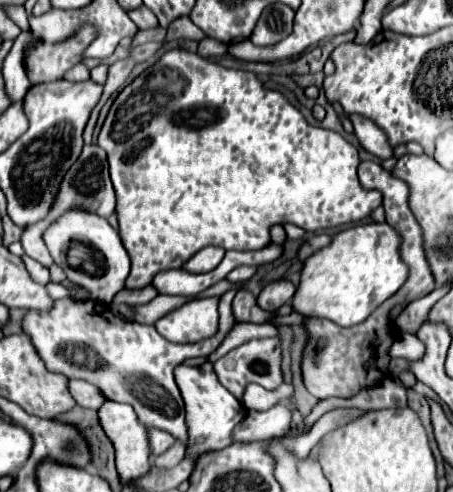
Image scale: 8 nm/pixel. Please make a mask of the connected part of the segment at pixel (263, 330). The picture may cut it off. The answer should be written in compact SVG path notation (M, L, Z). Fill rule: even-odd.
M235 324L235 328L227 334L227 340L223 340L223 344L219 346L219 350L215 350L209 356L209 362L219 360L221 356L225 356L229 350L233 350L235 346L253 340L253 338L267 338L267 336L279 336L277 326L273 324Z

